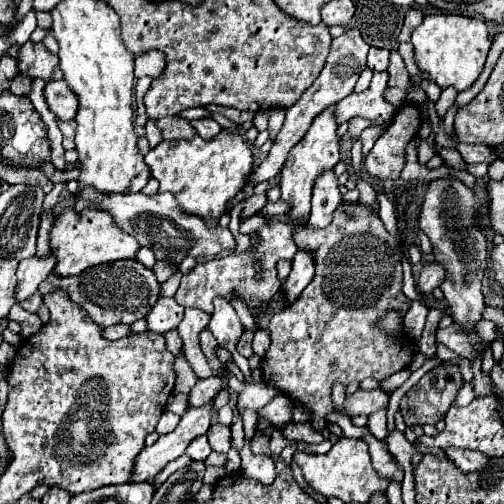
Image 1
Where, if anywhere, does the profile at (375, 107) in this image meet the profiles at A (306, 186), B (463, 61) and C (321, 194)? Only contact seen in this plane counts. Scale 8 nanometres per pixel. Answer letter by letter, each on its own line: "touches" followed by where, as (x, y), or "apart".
A: touches (333, 115)
B: apart
C: apart

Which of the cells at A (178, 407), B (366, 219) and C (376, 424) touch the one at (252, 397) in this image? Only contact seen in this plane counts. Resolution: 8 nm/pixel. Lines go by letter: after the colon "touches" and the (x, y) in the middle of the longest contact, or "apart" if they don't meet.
A: apart
B: touches (272, 386)
C: apart

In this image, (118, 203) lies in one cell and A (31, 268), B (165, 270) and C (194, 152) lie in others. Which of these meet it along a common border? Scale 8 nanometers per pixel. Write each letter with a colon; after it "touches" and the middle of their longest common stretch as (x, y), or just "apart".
A: apart
B: touches (167, 261)
C: touches (186, 211)

